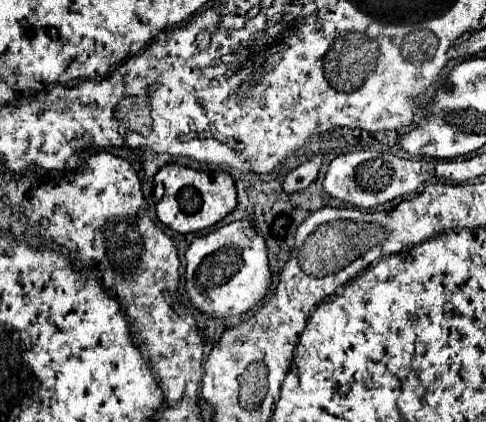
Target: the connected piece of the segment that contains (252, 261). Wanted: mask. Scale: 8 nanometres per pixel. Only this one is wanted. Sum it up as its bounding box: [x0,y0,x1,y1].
[185,221,271,319]

